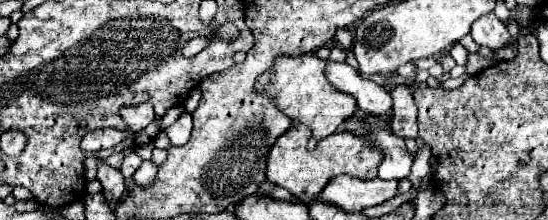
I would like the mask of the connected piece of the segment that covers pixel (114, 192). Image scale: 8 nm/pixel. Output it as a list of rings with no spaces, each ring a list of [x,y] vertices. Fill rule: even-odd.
[[[99,161],[99,171],[97,171],[97,179],[101,181],[103,185],[103,195],[105,195],[105,201],[111,203],[113,199],[119,201],[125,193],[125,179],[121,175],[119,169],[113,169],[109,167],[105,161]]]

